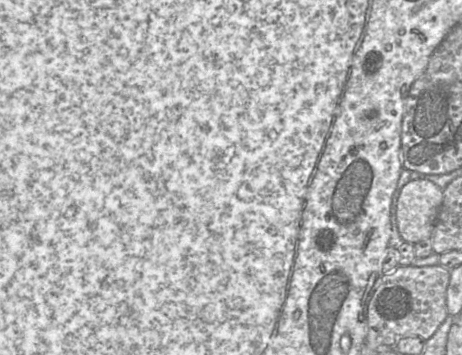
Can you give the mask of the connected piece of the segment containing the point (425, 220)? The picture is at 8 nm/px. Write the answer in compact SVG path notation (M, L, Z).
M426 179L411 180L401 189L396 222L405 242L430 239L442 201L443 190Z

